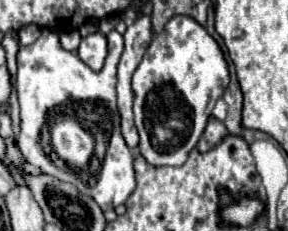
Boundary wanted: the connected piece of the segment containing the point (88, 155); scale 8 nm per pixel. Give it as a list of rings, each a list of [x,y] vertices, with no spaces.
[[[43,29],[35,43],[17,53],[17,93],[21,105],[19,149],[23,157],[43,173],[65,183],[75,183],[103,211],[123,205],[135,189],[133,151],[123,143],[115,97],[123,35],[111,31],[106,37],[111,51],[101,71],[93,71],[77,55],[65,51],[57,31]]]

